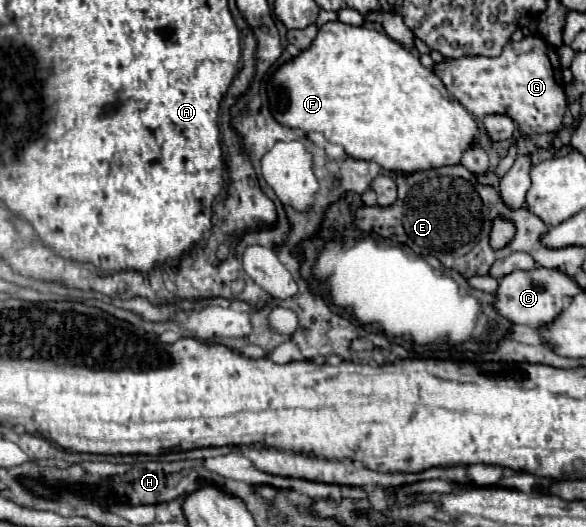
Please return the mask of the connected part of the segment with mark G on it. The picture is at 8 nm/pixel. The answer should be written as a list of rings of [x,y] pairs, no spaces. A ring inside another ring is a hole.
[[[532,34],[518,44],[506,44],[496,58],[464,56],[446,60],[444,64],[436,64],[434,72],[444,82],[446,90],[478,120],[490,114],[504,114],[512,116],[524,134],[558,132],[568,102],[558,52],[556,48],[550,50],[550,56],[546,52],[546,42],[538,34]]]

